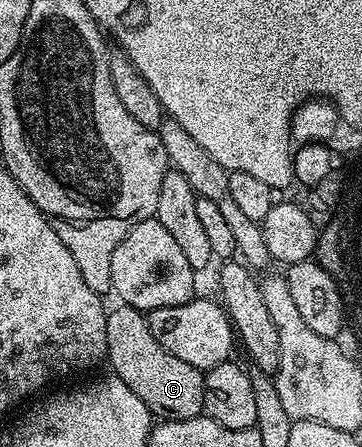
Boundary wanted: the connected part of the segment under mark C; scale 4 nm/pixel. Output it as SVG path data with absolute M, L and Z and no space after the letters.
M118 303L117 308L108 309L105 321L107 322L107 364L110 364L112 375L117 379L127 382L132 392L148 406L154 417L167 420L186 420L202 415L205 411L203 402L203 390L205 389L205 372L195 366L187 366L175 358L159 342L155 342L155 334L151 334L151 328L146 313L139 308L133 308L129 304Z

